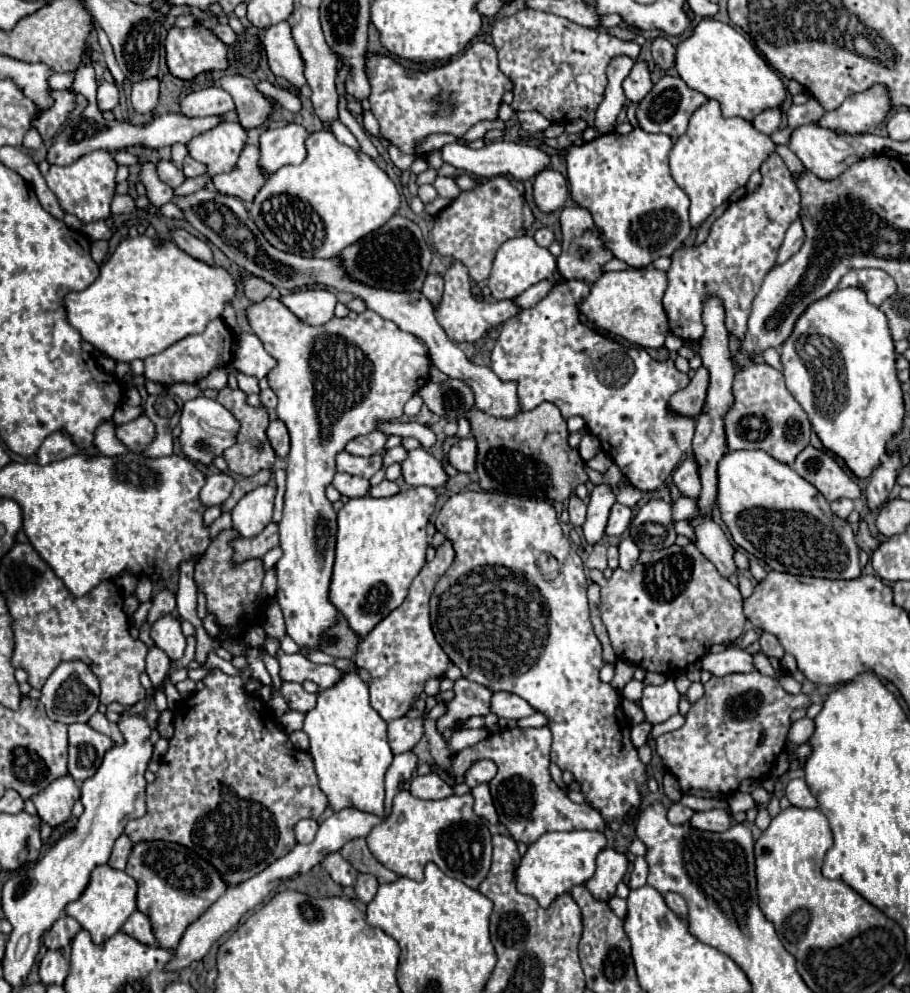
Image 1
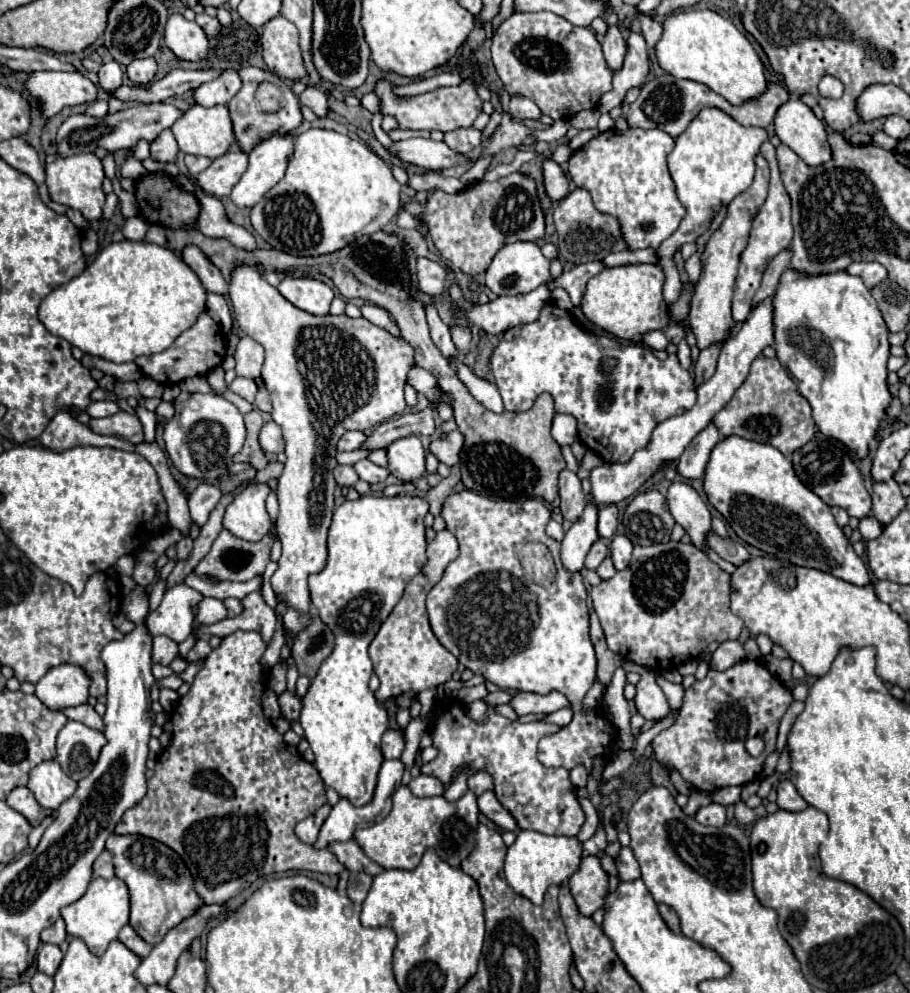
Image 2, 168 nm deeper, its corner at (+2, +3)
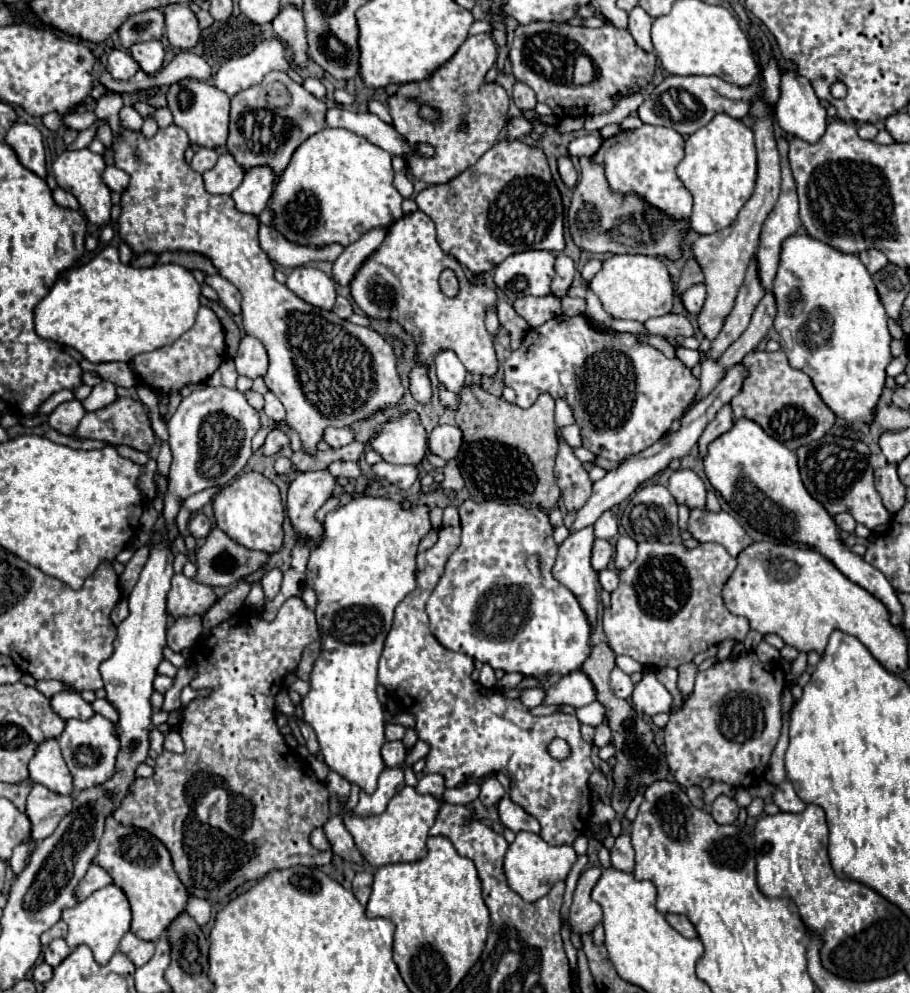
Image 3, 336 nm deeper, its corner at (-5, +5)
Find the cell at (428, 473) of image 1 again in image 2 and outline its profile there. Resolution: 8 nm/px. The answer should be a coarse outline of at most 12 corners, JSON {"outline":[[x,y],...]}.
{"outline":[[418,436],[388,446],[390,474],[402,482],[426,476]]}

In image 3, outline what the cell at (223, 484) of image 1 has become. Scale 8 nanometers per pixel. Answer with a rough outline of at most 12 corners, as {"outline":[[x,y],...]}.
{"outline":[[193,514],[189,532],[195,540],[211,532],[205,514]]}

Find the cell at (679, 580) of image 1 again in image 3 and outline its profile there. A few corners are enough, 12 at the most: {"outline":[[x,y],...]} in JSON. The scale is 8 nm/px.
{"outline":[[639,542],[607,644],[679,668],[749,632],[721,544]]}

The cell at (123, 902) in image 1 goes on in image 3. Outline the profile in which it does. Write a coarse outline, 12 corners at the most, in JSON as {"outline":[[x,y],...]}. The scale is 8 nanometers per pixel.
{"outline":[[115,884],[67,908],[67,944],[105,966],[129,930],[131,908]]}

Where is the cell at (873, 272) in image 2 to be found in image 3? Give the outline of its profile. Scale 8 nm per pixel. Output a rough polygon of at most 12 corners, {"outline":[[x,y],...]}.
{"outline":[[875,248],[859,258],[871,274],[887,264],[887,256]]}

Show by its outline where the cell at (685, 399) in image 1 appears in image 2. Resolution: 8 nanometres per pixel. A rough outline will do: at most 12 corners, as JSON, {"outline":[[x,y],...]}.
{"outline":[[720,346],[700,352],[694,364],[694,388],[714,374]]}

